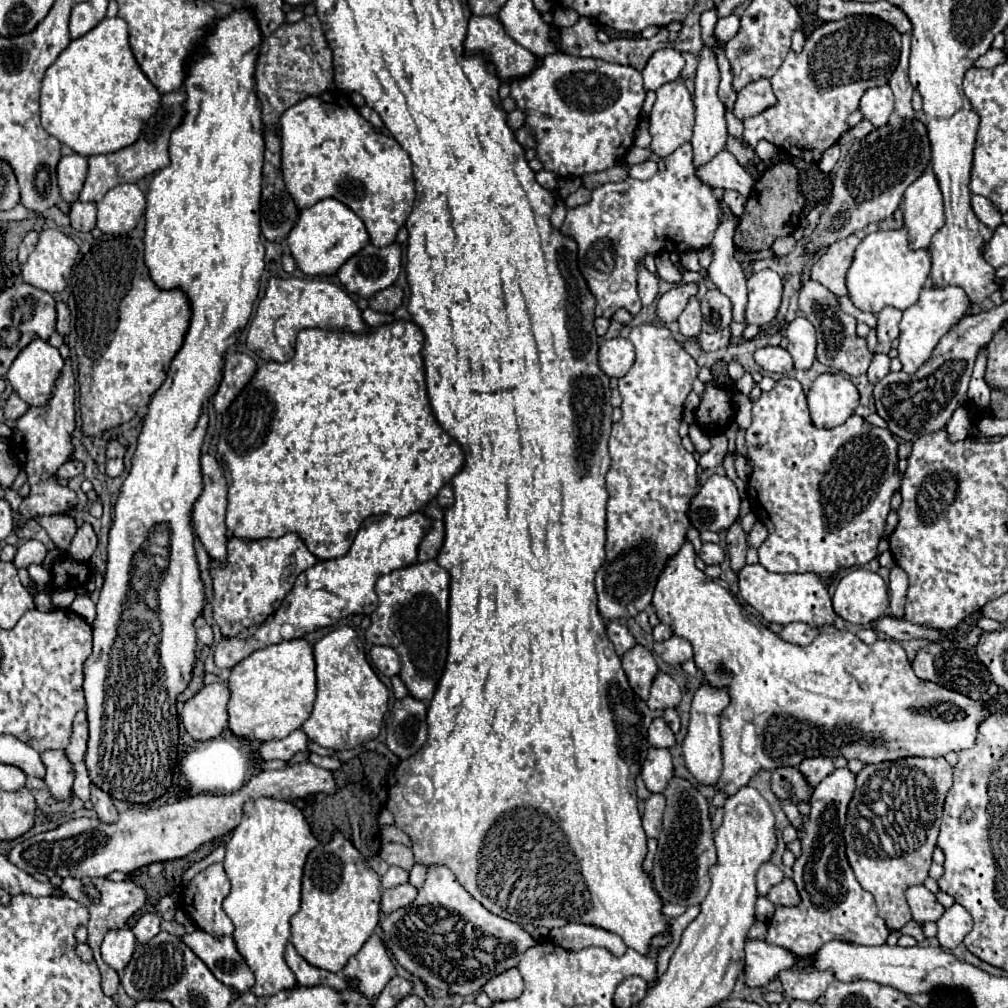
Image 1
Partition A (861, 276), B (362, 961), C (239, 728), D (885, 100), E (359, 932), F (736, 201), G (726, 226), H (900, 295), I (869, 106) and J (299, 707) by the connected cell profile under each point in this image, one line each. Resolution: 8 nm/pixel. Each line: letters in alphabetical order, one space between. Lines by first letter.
A H
B
C J
D I
E
F
G

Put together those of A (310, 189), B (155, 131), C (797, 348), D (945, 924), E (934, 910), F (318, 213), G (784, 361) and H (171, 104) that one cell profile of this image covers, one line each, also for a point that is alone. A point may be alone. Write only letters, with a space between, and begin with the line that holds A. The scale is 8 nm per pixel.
A
B H
C
D
E
F
G

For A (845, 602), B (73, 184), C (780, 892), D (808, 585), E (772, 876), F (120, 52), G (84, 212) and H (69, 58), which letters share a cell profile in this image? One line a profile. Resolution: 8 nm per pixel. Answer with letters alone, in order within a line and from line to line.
A
B
C
D
E
F H
G

